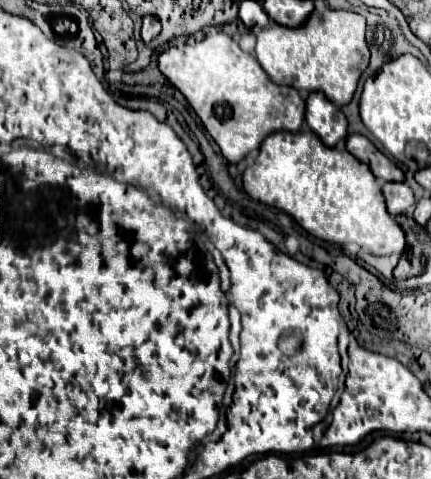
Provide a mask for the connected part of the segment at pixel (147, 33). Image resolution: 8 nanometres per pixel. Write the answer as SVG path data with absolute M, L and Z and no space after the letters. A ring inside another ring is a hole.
M156 16L142 18L142 40L148 44L160 34L160 20Z

